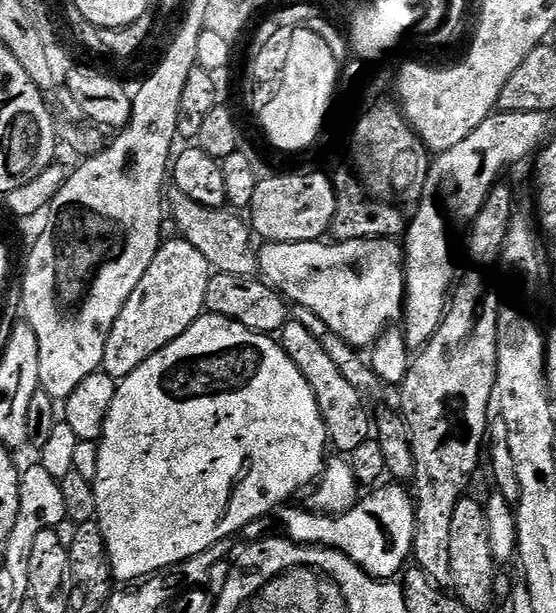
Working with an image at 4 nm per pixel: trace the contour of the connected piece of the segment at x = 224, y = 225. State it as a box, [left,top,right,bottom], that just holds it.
[166,186,259,276]

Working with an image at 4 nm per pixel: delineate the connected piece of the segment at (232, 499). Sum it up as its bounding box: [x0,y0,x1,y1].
[94,314,330,582]

